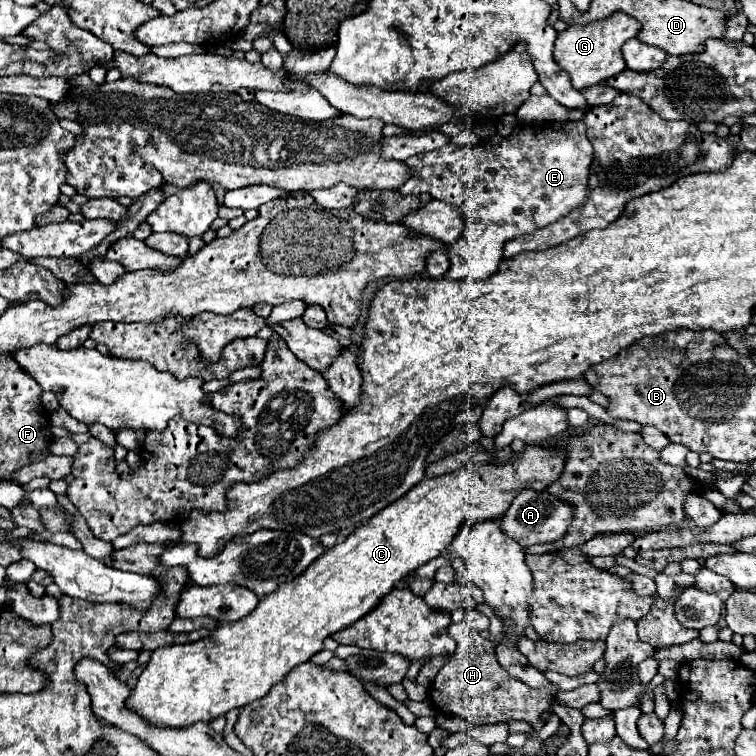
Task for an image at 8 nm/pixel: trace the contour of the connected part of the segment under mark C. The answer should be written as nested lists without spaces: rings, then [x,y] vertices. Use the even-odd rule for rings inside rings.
[[[526,446],[522,454],[516,454],[514,460],[504,466],[466,466],[444,476],[424,478],[398,502],[386,506],[382,512],[354,530],[344,542],[324,552],[322,560],[314,560],[314,564],[310,564],[310,568],[302,572],[298,580],[290,580],[282,584],[278,592],[264,596],[246,618],[220,624],[210,632],[210,636],[198,642],[180,646],[172,644],[154,650],[148,666],[138,678],[138,684],[126,700],[126,708],[158,728],[188,728],[196,722],[212,722],[214,718],[224,716],[234,708],[244,708],[246,704],[264,698],[274,684],[282,682],[290,674],[292,668],[308,662],[316,652],[320,652],[324,648],[326,636],[332,636],[334,632],[354,624],[358,618],[368,614],[402,578],[428,560],[444,554],[460,524],[500,518],[512,500],[520,494],[520,490],[544,490],[560,476],[562,468],[562,454],[554,454],[554,450],[548,448]]]

